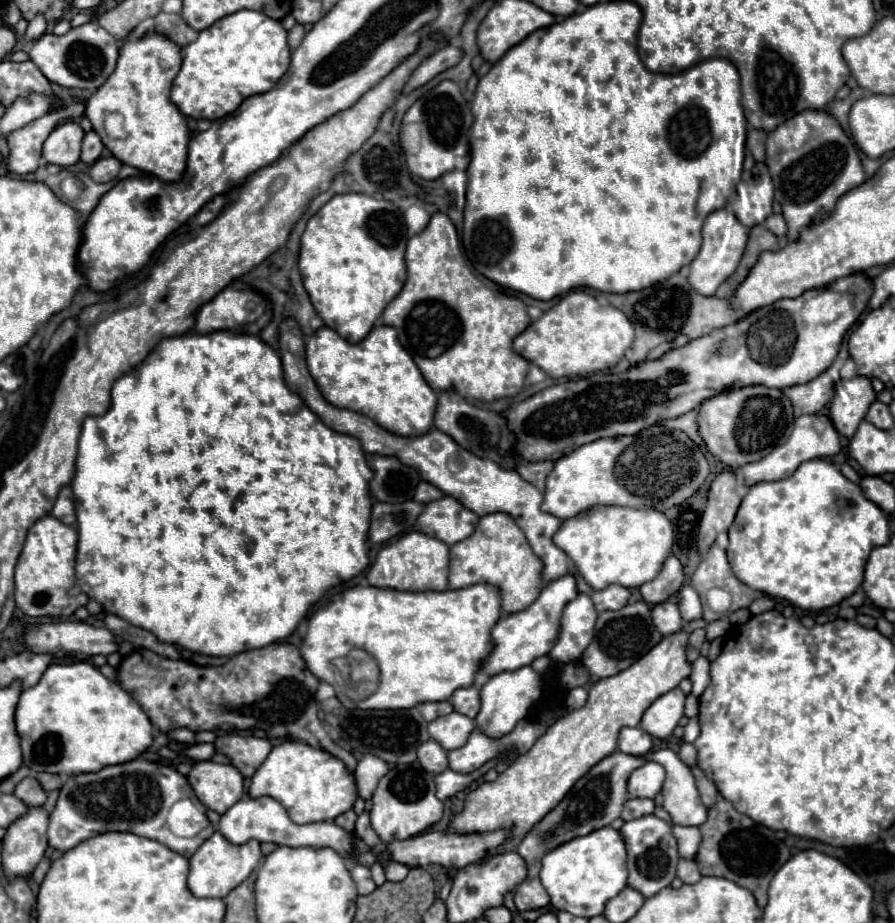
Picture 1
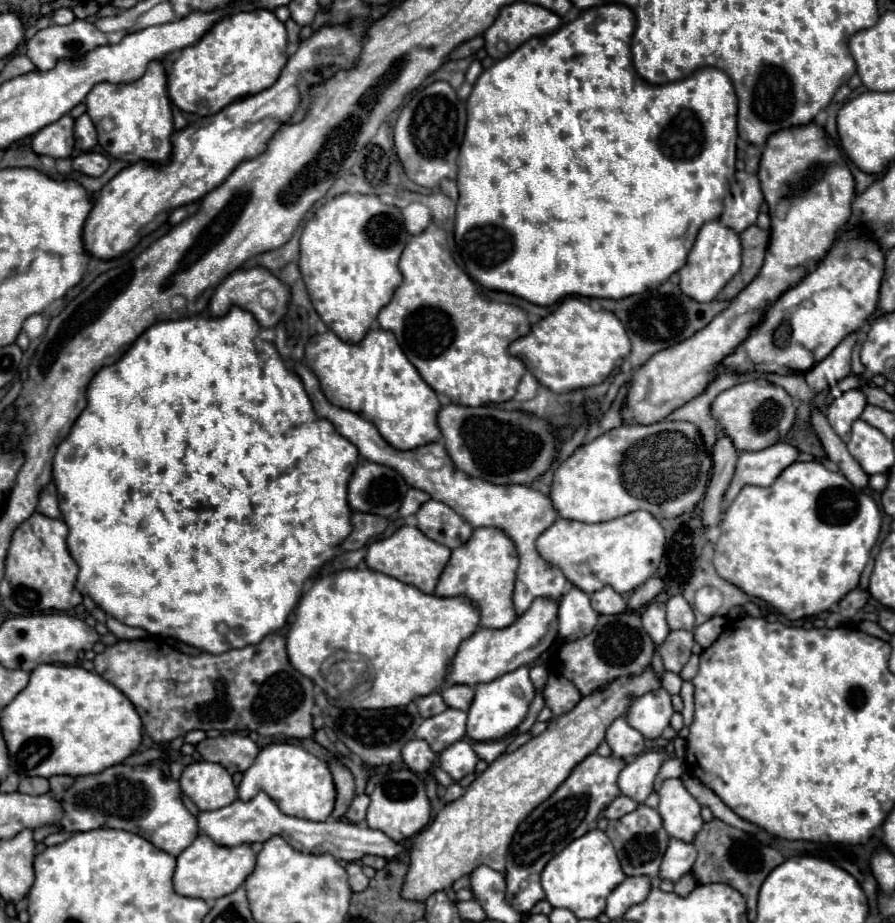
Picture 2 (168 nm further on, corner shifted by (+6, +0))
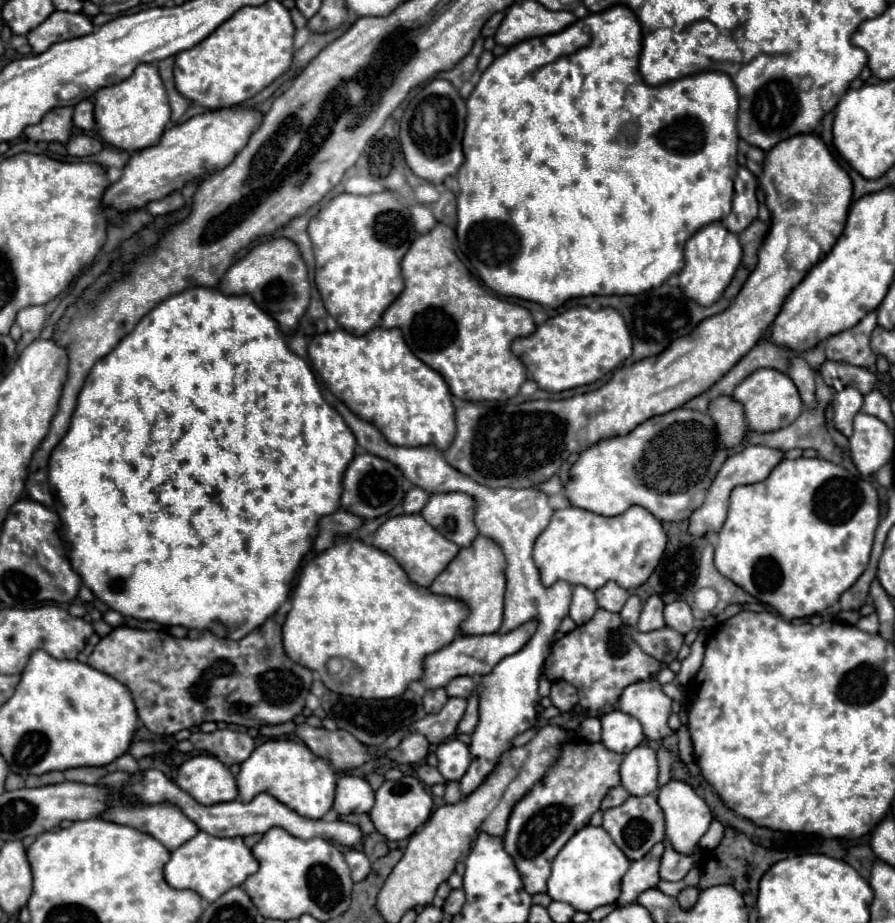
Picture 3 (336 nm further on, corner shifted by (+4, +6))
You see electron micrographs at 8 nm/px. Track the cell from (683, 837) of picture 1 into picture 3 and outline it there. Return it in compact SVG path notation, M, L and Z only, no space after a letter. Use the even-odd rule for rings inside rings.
M666 841L666 851L660 863L660 879L664 881L680 881L690 871L692 863L700 859L700 849L696 849L694 855L680 855L674 851L674 847Z

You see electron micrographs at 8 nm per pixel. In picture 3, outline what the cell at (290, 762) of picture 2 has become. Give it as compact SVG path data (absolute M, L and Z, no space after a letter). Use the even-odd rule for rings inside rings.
M272 739L262 743L240 765L240 773L236 775L238 785L242 781L242 789L238 789L240 801L252 801L258 793L270 793L306 819L322 819L332 807L336 779L336 773L326 761L320 761L320 757L316 757L304 743L292 739Z

